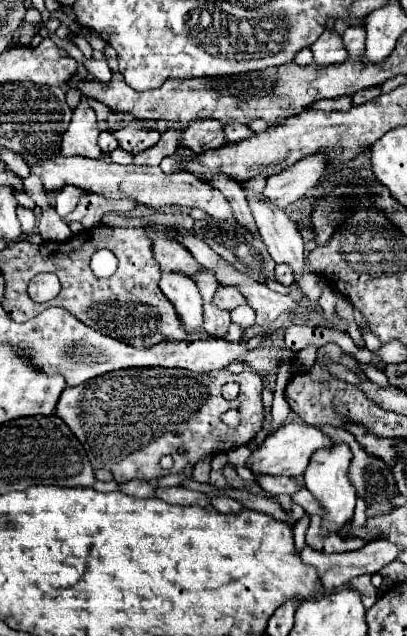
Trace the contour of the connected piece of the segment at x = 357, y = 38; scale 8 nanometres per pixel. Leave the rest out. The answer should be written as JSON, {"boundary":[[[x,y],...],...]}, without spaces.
{"boundary":[[[350,26],[350,28],[346,28],[342,38],[344,38],[344,44],[348,48],[350,58],[358,58],[360,54],[364,54],[364,38],[366,38],[364,26]]]}

